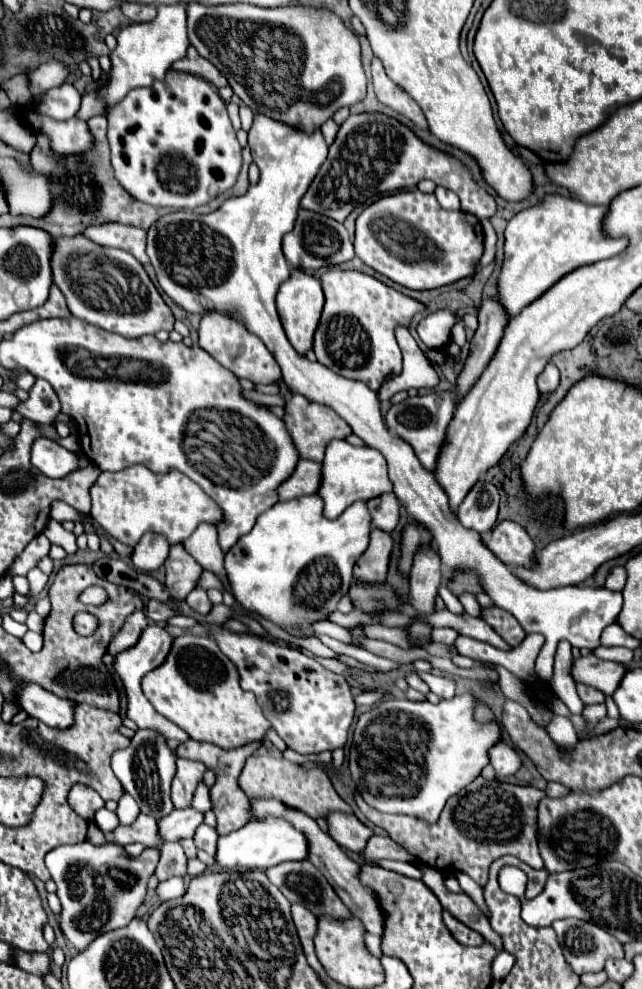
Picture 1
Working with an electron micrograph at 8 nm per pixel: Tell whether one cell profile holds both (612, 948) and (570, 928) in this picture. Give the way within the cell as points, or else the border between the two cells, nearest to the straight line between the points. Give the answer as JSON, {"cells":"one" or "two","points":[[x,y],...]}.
{"cells":"one","points":[[598,935]]}

